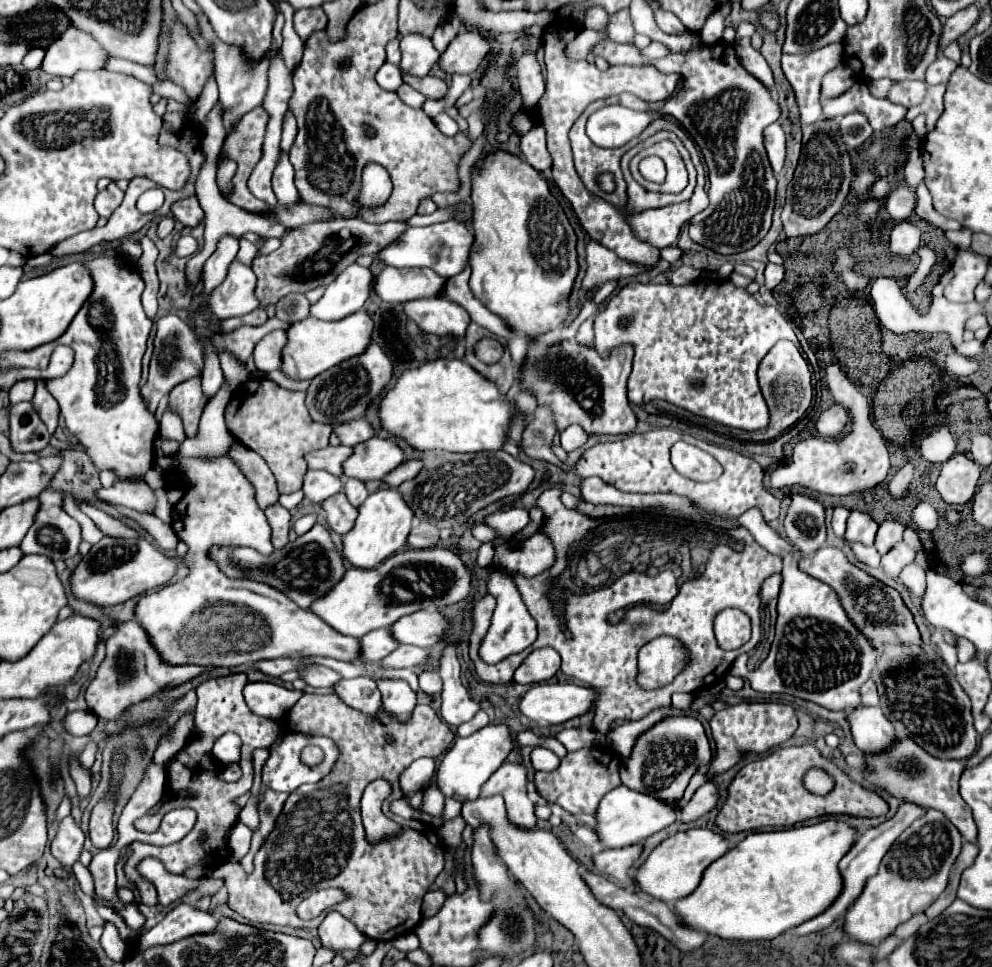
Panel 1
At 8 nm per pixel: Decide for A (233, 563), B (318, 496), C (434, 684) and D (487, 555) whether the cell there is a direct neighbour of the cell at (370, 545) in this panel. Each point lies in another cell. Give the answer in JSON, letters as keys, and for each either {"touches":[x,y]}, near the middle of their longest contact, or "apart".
{"A":{"touches":[343,559]},"B":"apart","C":"apart","D":"apart"}

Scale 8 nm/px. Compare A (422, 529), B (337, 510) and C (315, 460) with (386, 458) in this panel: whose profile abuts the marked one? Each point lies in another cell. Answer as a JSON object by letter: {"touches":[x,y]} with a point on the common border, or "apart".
{"A":"apart","B":"apart","C":{"touches":[343,461]}}

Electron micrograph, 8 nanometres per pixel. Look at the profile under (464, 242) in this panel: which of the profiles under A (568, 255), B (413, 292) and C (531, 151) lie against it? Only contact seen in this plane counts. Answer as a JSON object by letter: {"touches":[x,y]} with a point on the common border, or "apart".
{"A":{"touches":[472,243]},"B":{"touches":[418,267]},"C":"apart"}

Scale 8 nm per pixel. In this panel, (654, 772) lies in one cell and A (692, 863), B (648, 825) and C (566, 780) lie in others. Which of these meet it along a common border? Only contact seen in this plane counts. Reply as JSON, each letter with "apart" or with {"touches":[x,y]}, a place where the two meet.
{"A":"apart","B":{"touches":[650,796]},"C":{"touches":[620,772]}}

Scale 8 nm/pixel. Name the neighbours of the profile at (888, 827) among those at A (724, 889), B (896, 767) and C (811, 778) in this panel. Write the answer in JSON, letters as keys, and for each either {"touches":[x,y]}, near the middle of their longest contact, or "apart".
{"A":{"touches":[839,891]},"B":{"touches":[913,803]},"C":"apart"}

